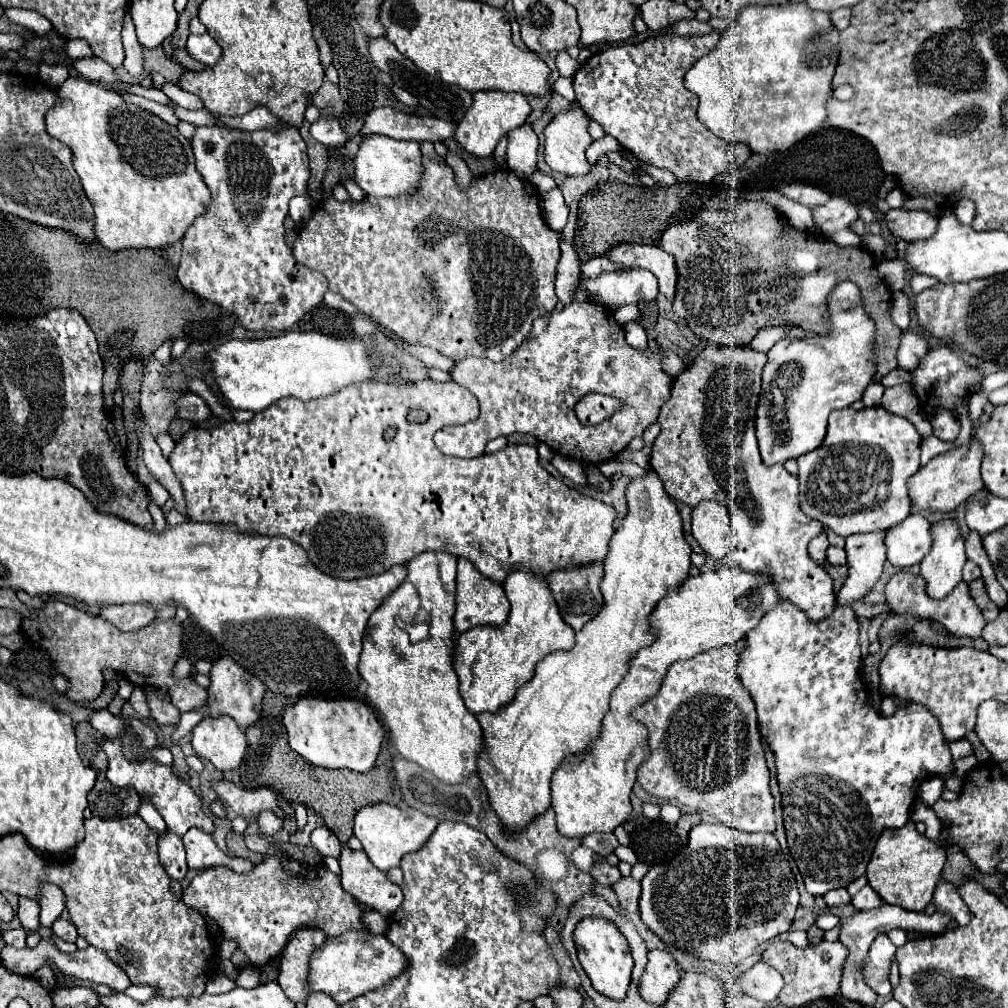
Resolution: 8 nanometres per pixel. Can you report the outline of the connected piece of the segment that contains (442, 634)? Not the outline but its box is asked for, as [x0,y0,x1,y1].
[358,551,484,785]

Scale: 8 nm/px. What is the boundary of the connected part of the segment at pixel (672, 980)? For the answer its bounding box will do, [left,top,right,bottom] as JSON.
[640,949,680,1005]

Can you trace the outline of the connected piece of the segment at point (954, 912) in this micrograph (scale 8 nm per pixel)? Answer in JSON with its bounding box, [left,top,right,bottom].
[932,879,970,927]

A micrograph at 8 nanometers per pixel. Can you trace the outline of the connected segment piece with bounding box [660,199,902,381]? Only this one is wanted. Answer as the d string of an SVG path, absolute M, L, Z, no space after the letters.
M748 199L732 207L732 211L702 211L698 217L672 225L664 231L662 249L674 255L678 283L674 297L674 315L684 319L692 333L704 341L720 343L720 345L750 345L760 329L766 327L800 327L810 333L826 333L828 331L828 309L826 297L832 293L836 283L854 281L862 291L862 301L866 313L876 323L876 359L878 359L878 375L876 381L892 371L896 363L896 349L900 341L902 329L894 325L890 317L890 291L886 283L880 279L876 271L874 257L862 247L840 247L832 241L818 239L816 235L808 235L796 231L784 215L780 215L778 207L764 199Z

